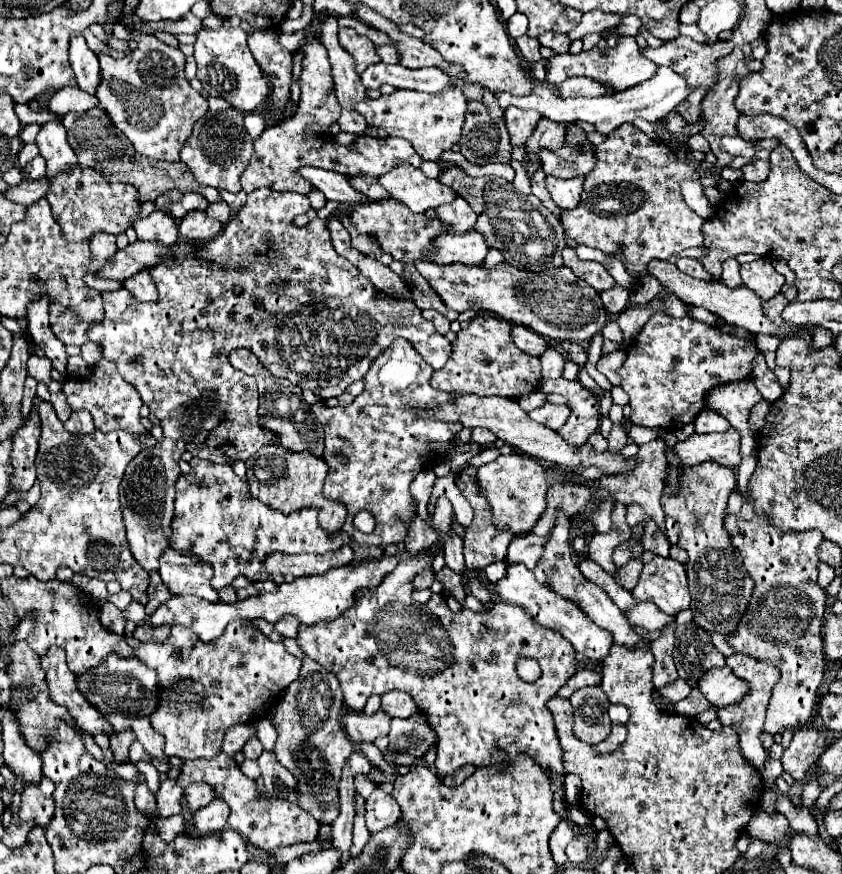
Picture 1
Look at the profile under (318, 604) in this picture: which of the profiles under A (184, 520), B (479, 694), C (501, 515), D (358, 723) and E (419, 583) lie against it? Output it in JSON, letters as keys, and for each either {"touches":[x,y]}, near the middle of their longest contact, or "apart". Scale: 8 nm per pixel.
{"A":{"touches":[366,560]},"B":{"touches":[354,600]},"C":"apart","D":"apart","E":"apart"}

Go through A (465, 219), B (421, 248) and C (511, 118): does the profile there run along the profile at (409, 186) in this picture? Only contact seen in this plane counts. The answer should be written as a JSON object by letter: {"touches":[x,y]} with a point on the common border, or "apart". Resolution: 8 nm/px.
{"A":{"touches":[447,202]},"B":{"touches":[406,206]},"C":"apart"}

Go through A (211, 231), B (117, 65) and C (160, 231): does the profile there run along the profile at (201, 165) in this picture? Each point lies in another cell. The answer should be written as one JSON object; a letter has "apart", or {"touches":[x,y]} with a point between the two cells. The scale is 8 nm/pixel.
{"A":"apart","B":{"touches":[190,136]},"C":"apart"}

